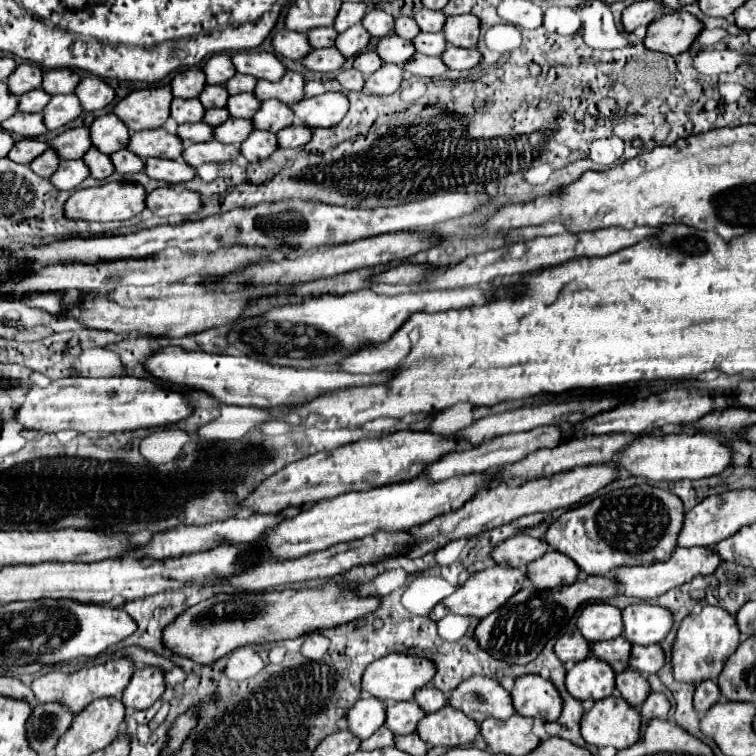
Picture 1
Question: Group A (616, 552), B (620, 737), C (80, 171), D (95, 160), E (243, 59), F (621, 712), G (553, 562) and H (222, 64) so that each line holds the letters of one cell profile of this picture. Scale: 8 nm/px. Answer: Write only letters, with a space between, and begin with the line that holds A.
A
B F
C
D
E
G
H

